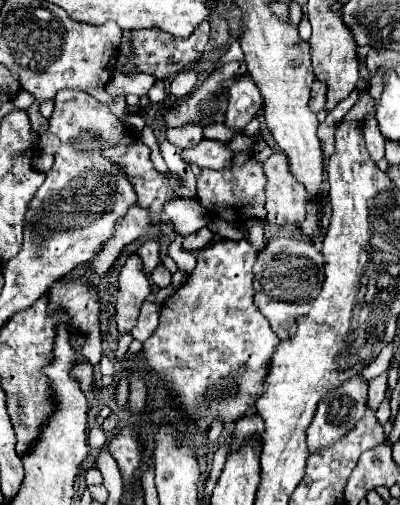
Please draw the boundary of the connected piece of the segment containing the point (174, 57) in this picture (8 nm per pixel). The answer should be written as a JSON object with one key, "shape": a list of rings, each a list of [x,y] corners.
{"shape":[[[202,22],[192,36],[188,38],[176,38],[176,36],[170,36],[162,30],[134,30],[130,34],[130,44],[134,48],[134,54],[136,54],[136,66],[138,66],[138,72],[146,72],[146,74],[152,74],[156,78],[170,78],[172,74],[178,74],[182,72],[188,64],[196,62],[204,48],[206,48],[206,42],[210,40],[210,24],[208,22]]]}

